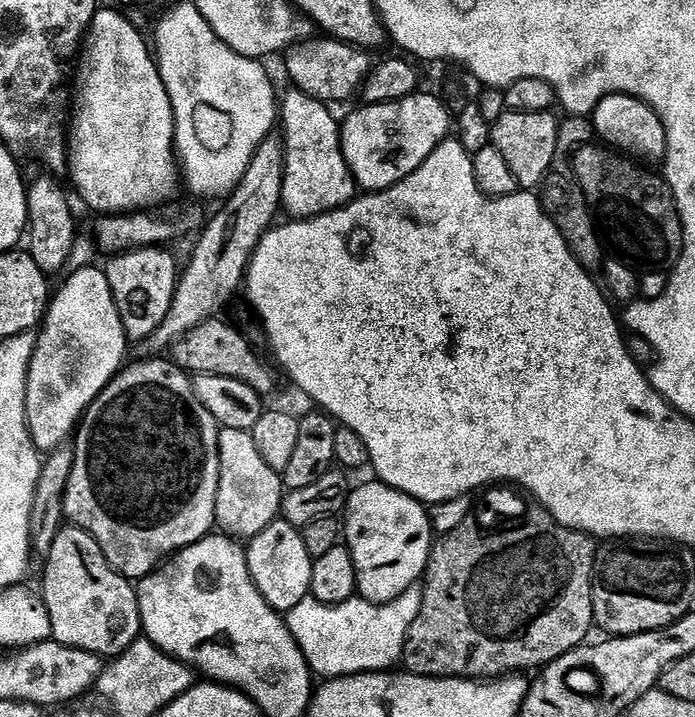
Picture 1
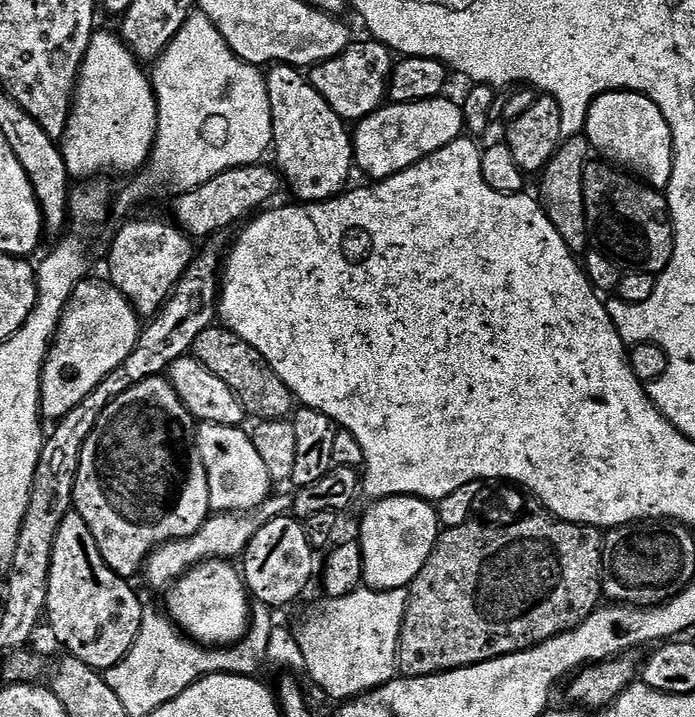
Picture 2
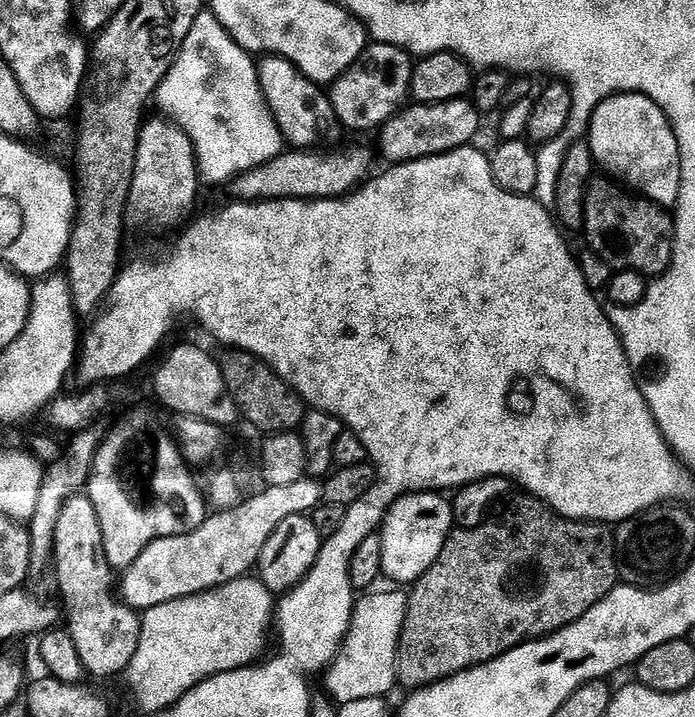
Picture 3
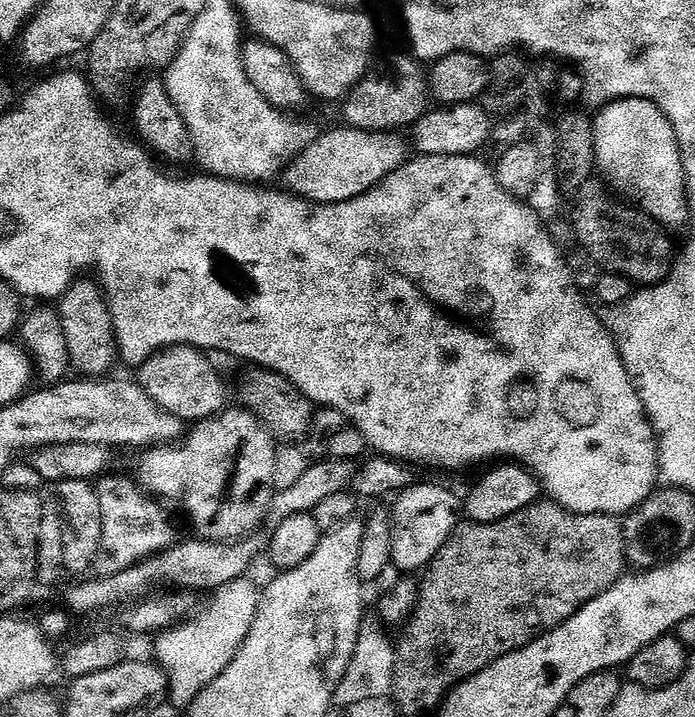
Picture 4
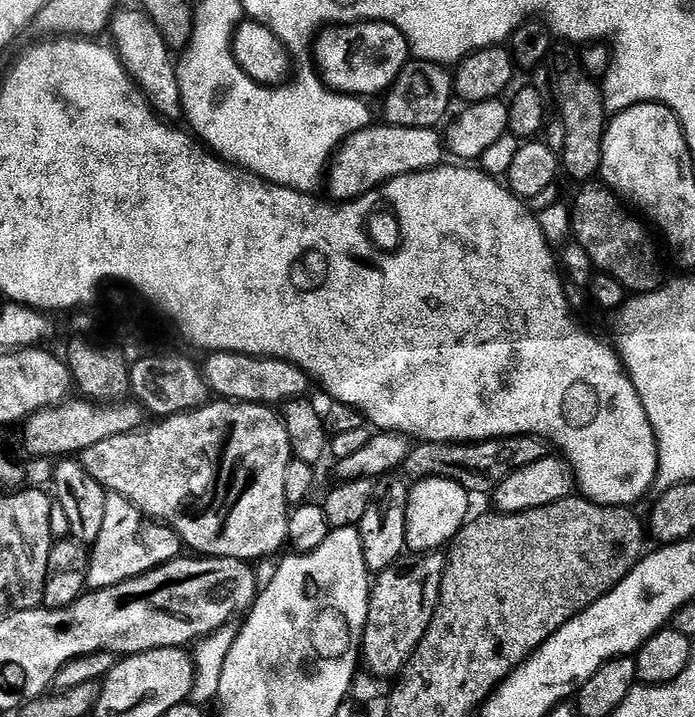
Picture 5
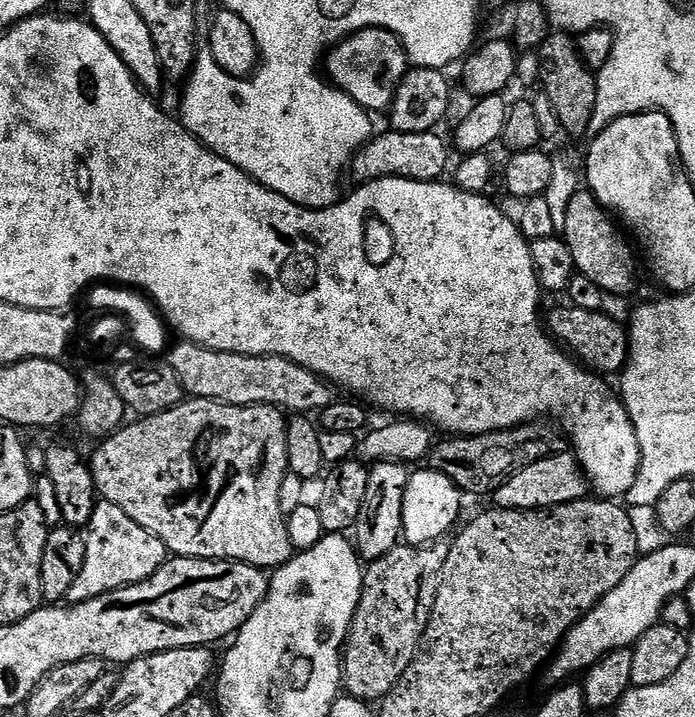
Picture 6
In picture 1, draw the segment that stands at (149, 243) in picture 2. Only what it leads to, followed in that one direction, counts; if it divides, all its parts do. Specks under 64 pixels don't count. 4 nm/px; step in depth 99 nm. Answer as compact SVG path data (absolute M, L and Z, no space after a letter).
M164 246L154 248L135 248L132 252L123 252L121 256L113 256L107 261L106 271L110 290L114 294L114 302L118 306L118 314L122 324L128 331L128 339L132 342L147 340L158 326L170 314L170 302L174 302L178 264Z

